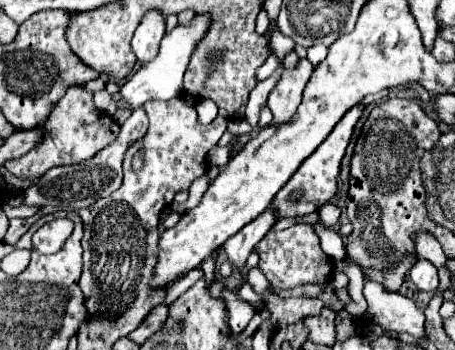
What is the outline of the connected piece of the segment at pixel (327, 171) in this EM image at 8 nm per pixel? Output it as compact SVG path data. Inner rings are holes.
M356 105L352 107L334 127L334 131L322 141L322 147L318 147L318 151L314 151L314 155L310 155L300 167L298 171L290 177L290 181L286 183L286 187L282 187L282 191L278 191L278 195L274 197L274 203L270 207L274 207L274 211L278 211L278 221L280 219L296 219L296 217L302 217L306 213L312 213L312 211L318 211L324 203L328 203L336 193L338 193L338 173L340 173L340 163L346 155L346 149L348 149L348 143L352 139L352 133L354 133L354 125L358 123L358 119L362 117L362 111L364 111L364 105ZM296 189L302 189L304 191L304 197L292 205L288 201L290 193L296 191Z

